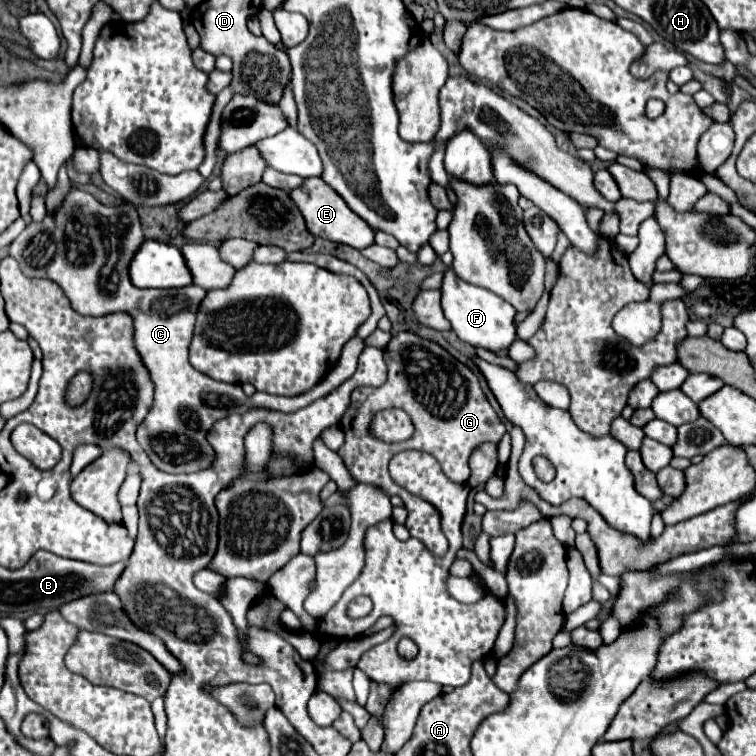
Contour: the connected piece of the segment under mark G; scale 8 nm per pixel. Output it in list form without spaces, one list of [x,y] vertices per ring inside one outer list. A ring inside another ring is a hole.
[[[398,332],[384,348],[384,358],[388,364],[386,384],[378,388],[358,388],[352,392],[352,404],[340,420],[346,442],[338,450],[338,454],[342,456],[356,482],[380,486],[388,496],[400,496],[408,510],[406,528],[410,530],[410,536],[422,540],[430,552],[444,554],[448,550],[448,540],[440,528],[440,512],[432,504],[398,486],[388,474],[388,462],[396,452],[424,450],[440,462],[444,474],[452,482],[464,484],[470,476],[468,458],[472,450],[480,442],[500,442],[500,438],[506,434],[506,428],[486,400],[476,374],[468,366],[452,358],[442,346],[412,332]],[[386,408],[402,408],[410,416],[414,424],[412,438],[398,444],[376,442],[370,432],[370,424],[374,414]]]

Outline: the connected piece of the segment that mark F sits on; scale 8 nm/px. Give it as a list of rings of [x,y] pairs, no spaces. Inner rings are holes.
[[[452,268],[446,270],[440,292],[442,292],[444,316],[450,320],[452,330],[458,334],[458,338],[468,342],[470,346],[484,348],[490,352],[500,352],[500,350],[508,350],[510,344],[518,338],[516,322],[514,322],[516,308],[512,304],[504,302],[504,298],[492,294],[486,288],[460,280]]]

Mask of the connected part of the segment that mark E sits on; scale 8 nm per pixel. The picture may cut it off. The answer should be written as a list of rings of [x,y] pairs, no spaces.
[[[308,178],[304,180],[304,184],[296,190],[290,192],[292,200],[296,202],[296,206],[300,208],[308,230],[318,236],[318,238],[326,238],[338,244],[348,244],[356,250],[364,250],[368,246],[374,244],[372,234],[376,234],[358,214],[354,214],[348,204],[322,180],[322,178]]]

